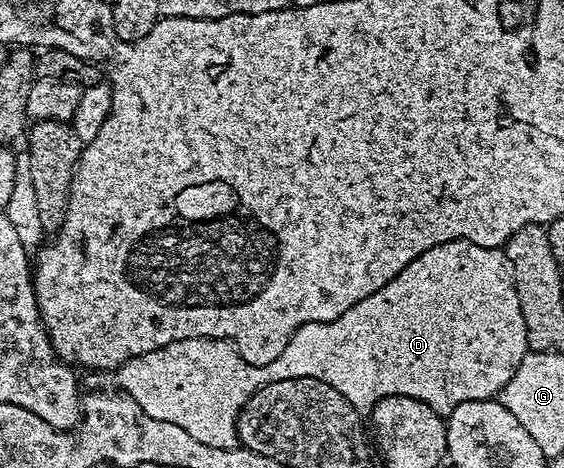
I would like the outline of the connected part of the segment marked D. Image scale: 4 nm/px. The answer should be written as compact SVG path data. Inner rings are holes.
M454 240L445 242L441 246L433 246L433 250L425 250L425 254L413 258L413 262L409 262L409 266L405 266L405 270L401 270L401 274L397 274L397 278L393 278L393 282L385 282L385 286L381 286L381 290L377 290L377 294L369 294L369 298L359 300L352 308L345 310L345 314L341 314L341 318L337 318L333 322L309 322L305 326L301 326L293 334L293 338L289 338L285 350L281 350L277 359L265 366L245 362L239 349L230 340L185 338L125 362L117 369L117 376L119 376L118 387L127 395L132 396L137 402L137 406L141 406L141 410L145 410L145 414L149 414L161 422L173 422L173 426L181 426L181 430L193 434L193 438L205 442L205 446L233 448L239 444L239 412L245 407L253 393L269 382L277 382L285 378L305 378L306 376L317 378L321 382L329 382L333 386L333 390L340 392L360 414L370 413L372 408L377 406L377 402L383 398L389 398L390 395L407 395L409 398L427 403L435 412L449 414L454 408L461 406L461 402L489 400L498 397L503 387L513 378L528 351L525 318L521 314L521 302L517 298L517 290L511 277L511 266L507 262L506 251L503 248L477 246L468 240Z

